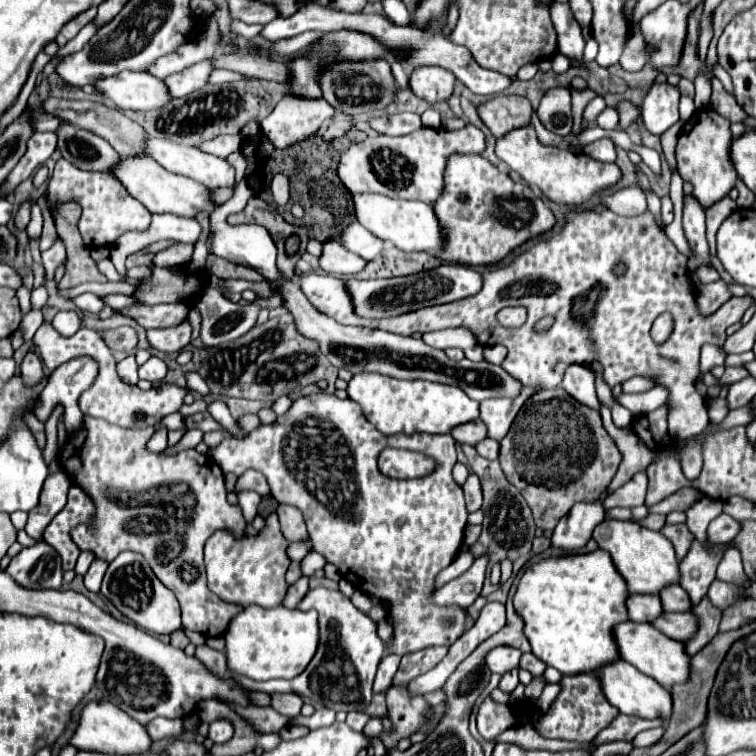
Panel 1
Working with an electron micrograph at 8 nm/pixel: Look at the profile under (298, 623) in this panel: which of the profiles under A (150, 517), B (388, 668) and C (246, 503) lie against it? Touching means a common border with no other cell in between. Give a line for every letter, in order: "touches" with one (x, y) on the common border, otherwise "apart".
A: touches (230, 621)
B: apart
C: apart

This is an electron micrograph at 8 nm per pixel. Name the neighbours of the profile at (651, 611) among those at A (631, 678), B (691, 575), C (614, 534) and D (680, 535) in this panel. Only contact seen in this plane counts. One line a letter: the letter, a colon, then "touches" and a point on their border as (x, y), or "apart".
A: apart
B: apart
C: touches (644, 595)
D: apart

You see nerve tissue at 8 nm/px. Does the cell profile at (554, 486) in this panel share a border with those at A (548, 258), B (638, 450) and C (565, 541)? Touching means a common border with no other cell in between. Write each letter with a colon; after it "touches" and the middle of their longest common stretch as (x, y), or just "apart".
A: touches (547, 388)
B: touches (616, 446)
C: touches (570, 509)

